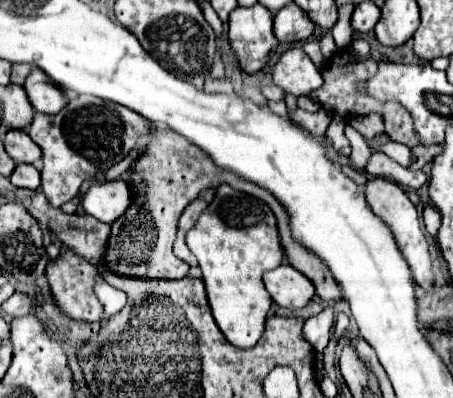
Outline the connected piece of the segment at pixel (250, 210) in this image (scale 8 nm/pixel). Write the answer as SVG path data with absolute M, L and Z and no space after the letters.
M221 185L215 191L215 199L197 219L197 225L187 233L187 247L203 271L207 299L221 333L235 347L253 347L263 335L265 317L271 307L271 297L261 277L283 261L273 211L267 203L229 185Z

